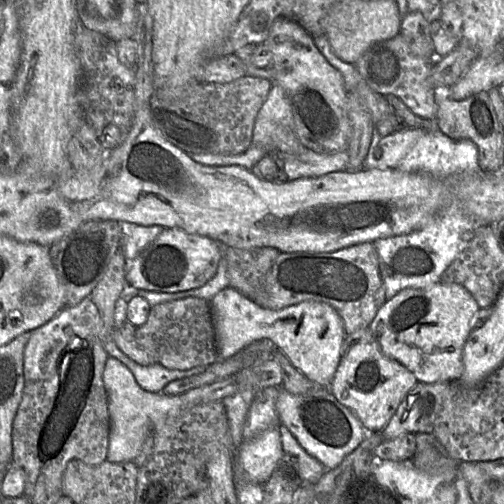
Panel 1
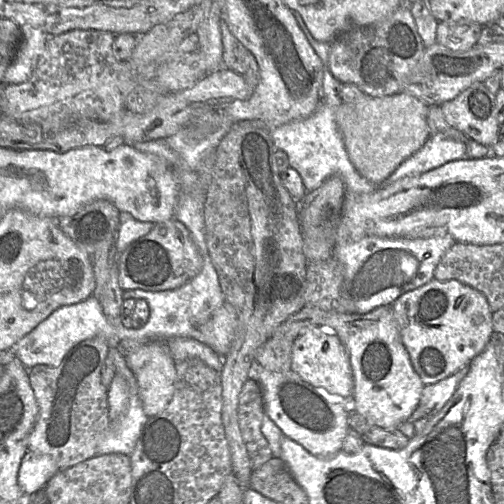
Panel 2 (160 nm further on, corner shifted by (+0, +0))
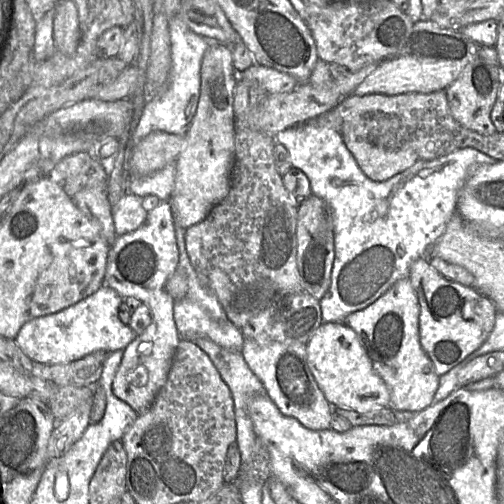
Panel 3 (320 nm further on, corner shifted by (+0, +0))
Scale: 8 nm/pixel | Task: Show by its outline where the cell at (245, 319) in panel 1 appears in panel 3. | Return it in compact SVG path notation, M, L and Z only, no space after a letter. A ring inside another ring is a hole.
M341 322L322 323L306 344L307 363L328 402L368 413L389 407L390 391L375 372L371 359L357 333Z

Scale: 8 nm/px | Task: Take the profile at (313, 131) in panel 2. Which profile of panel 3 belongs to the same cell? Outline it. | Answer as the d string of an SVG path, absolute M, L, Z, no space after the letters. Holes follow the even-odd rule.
M304 123L278 132L275 140L287 149L292 167L307 176L312 194L325 200L333 213L335 258L331 285L319 301L323 323L344 323L348 315L368 307L395 282L409 277L413 262L419 258L429 258L432 246L442 236L450 218L456 213L457 198L472 169L497 161L474 148L463 148L422 163L418 160L396 176L383 182L375 182L360 169L345 146L342 135L331 128Z

